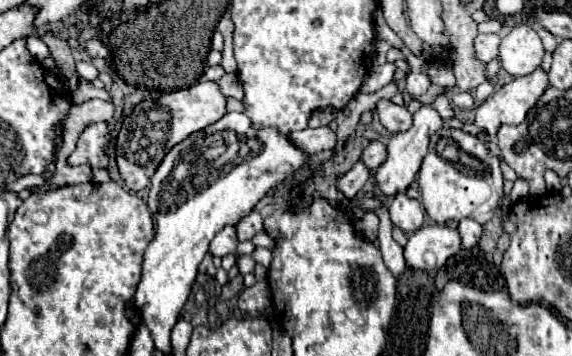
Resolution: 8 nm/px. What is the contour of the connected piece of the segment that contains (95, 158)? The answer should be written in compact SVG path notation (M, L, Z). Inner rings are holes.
M99 122L99 124L89 124L79 140L75 150L69 156L69 164L71 166L81 166L87 164L91 168L107 168L109 166L109 156L107 156L107 130L109 124L107 122Z

